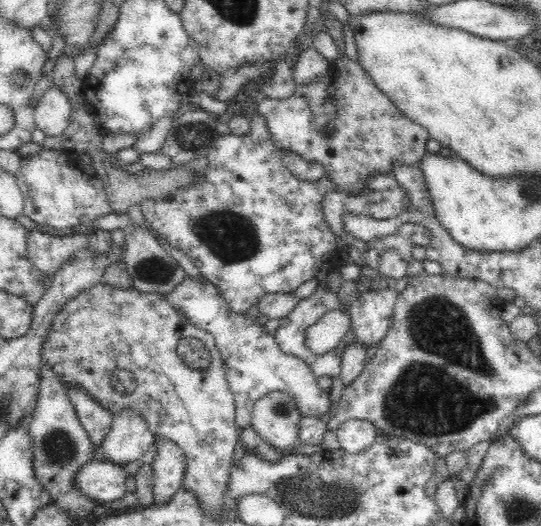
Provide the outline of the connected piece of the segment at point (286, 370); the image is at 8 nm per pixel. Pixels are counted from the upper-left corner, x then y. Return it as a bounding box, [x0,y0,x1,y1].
[164,277,331,428]

